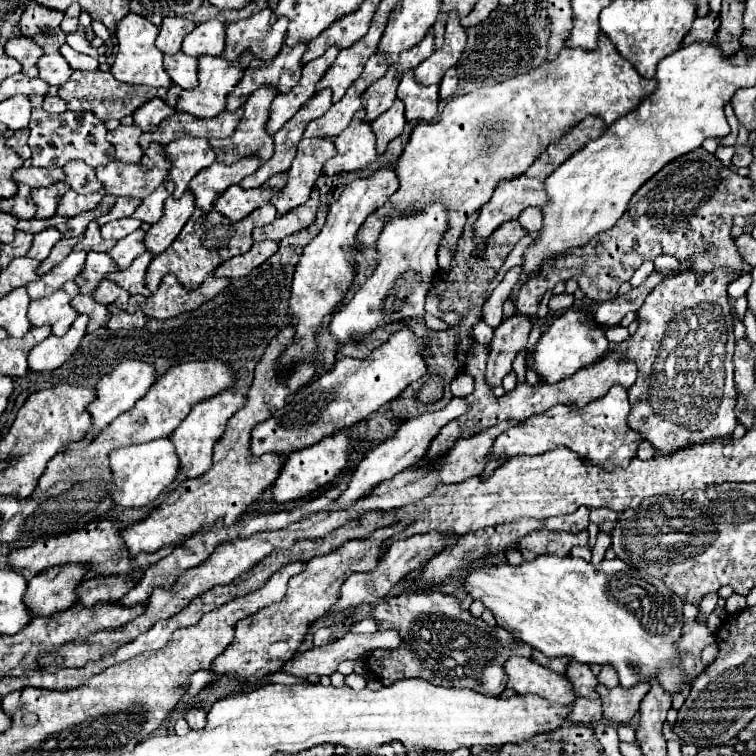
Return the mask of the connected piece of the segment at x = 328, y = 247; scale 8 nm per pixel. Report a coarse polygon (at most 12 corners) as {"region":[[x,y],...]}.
{"region":[[392,167],[352,181],[296,265],[290,359],[344,299],[356,233],[396,193]]}

